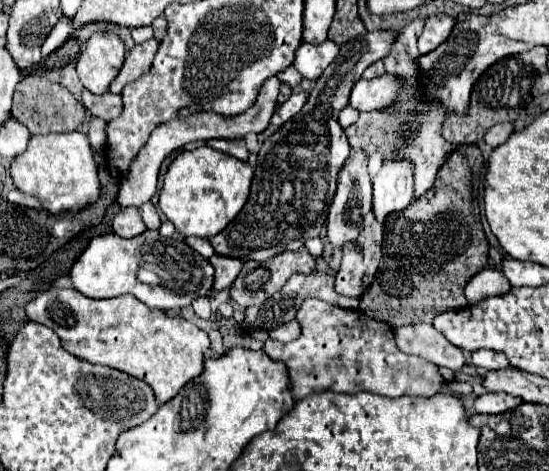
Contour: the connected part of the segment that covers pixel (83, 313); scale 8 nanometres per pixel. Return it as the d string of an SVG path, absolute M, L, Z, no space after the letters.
M52 287L52 289L40 293L34 301L30 301L26 305L26 315L34 323L50 327L62 339L62 347L68 353L72 353L80 359L86 359L88 363L108 365L112 369L124 371L124 373L148 383L154 391L156 401L160 401L160 403L170 401L174 395L178 395L178 391L190 379L198 377L204 371L204 349L210 347L210 339L202 329L198 329L196 325L192 325L190 321L186 321L182 317L168 317L166 313L162 313L158 309L154 309L154 311L148 309L134 295L122 295L122 297L112 297L112 299L90 299L90 297L80 295L72 287L70 289Z

